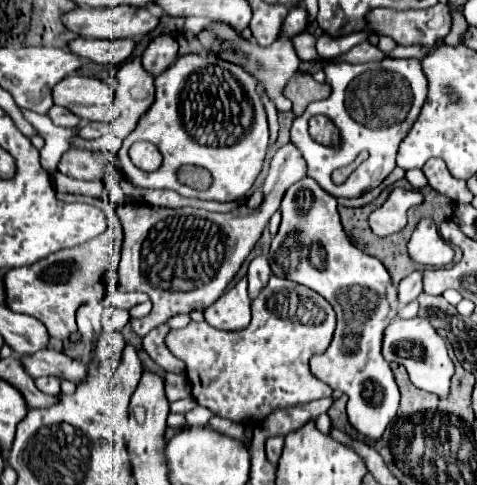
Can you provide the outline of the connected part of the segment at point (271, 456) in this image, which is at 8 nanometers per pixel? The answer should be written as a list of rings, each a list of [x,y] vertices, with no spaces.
[[[274,436],[268,438],[265,442],[266,457],[272,464],[277,465],[284,446],[284,438],[282,436]]]

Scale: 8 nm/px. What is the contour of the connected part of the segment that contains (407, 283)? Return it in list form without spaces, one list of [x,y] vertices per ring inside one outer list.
[[[416,270],[412,274],[408,274],[400,284],[398,284],[398,300],[400,304],[408,304],[412,300],[416,300],[422,294],[422,270]]]

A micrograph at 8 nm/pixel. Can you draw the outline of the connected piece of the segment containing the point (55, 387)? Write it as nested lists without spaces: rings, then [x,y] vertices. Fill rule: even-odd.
[[[42,376],[42,378],[38,378],[38,380],[40,380],[40,390],[42,390],[44,394],[52,394],[52,396],[56,396],[56,394],[60,392],[60,380],[58,380],[58,378]]]

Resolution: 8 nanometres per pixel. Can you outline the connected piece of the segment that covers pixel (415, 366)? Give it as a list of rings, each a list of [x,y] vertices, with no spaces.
[[[396,318],[384,332],[384,358],[388,358],[388,362],[402,364],[408,370],[414,386],[426,392],[432,392],[438,398],[446,398],[450,394],[450,380],[454,376],[454,364],[448,356],[446,340],[432,328],[428,320]]]

